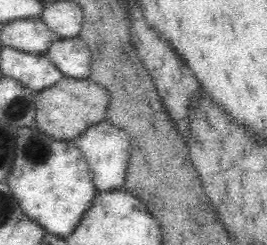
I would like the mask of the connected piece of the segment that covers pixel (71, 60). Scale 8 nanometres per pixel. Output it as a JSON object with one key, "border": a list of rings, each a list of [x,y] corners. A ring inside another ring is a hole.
{"border":[[[79,36],[72,39],[55,39],[44,54],[66,77],[86,79],[90,75],[92,56]]]}

